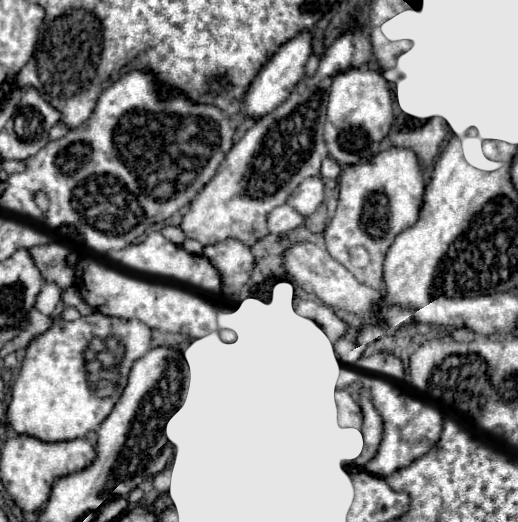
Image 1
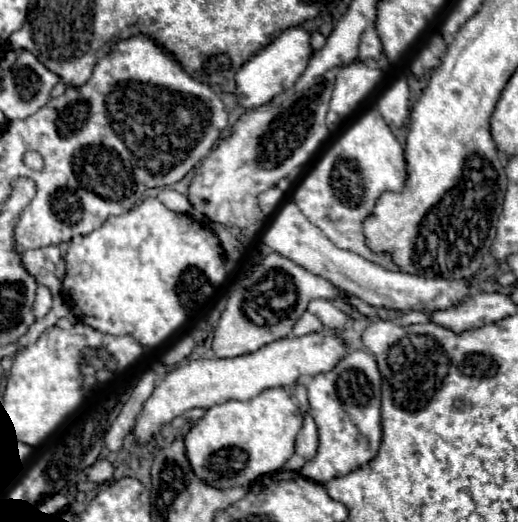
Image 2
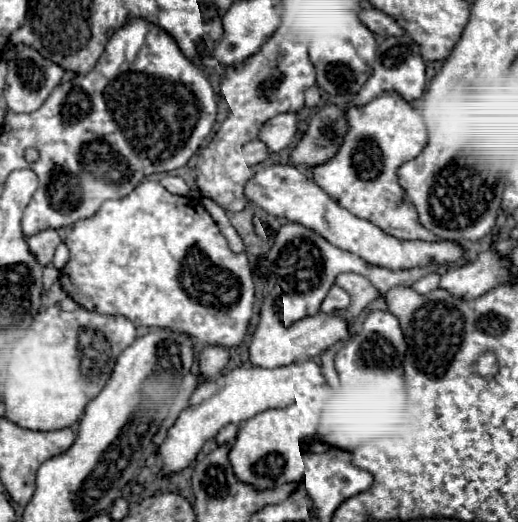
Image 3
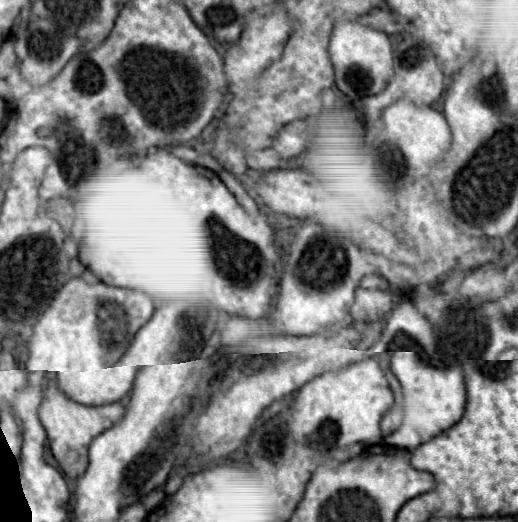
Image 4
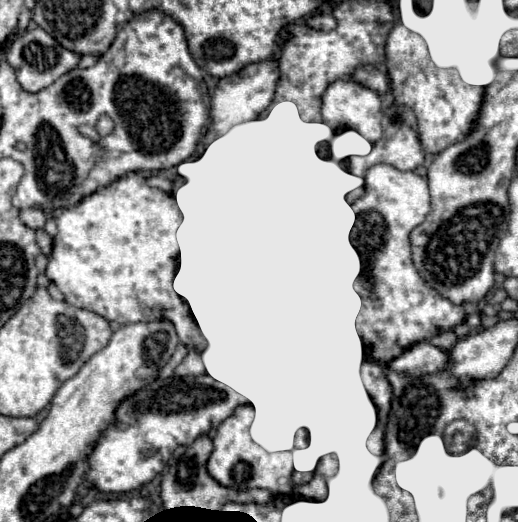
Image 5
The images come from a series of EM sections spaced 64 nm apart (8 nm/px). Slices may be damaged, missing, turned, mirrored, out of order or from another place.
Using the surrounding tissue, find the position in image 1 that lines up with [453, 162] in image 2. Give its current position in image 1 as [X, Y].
[475, 199]

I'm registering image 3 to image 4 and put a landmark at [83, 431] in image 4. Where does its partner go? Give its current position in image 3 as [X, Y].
[30, 455]

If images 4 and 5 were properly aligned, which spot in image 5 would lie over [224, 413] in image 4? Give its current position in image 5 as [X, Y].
[138, 443]

